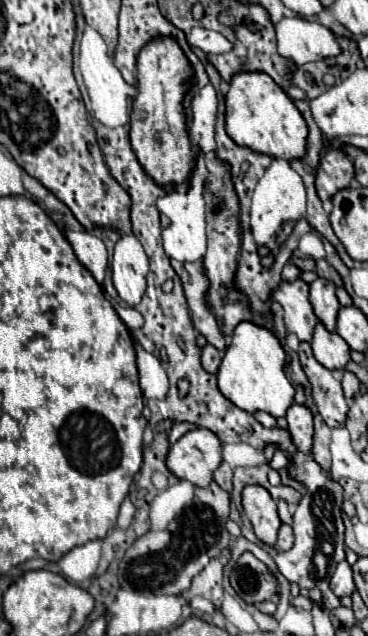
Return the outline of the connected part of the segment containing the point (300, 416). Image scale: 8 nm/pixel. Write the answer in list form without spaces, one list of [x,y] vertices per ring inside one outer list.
[[[293,404],[287,410],[287,422],[289,422],[289,434],[295,444],[295,454],[291,456],[289,464],[289,476],[297,480],[303,486],[303,496],[297,504],[297,510],[293,514],[293,532],[295,532],[295,544],[289,552],[279,552],[275,556],[279,572],[289,580],[299,584],[301,588],[319,588],[323,592],[323,604],[329,606],[329,610],[339,608],[339,598],[329,590],[329,580],[333,576],[335,566],[345,560],[345,526],[341,518],[341,504],[343,504],[343,488],[337,480],[329,476],[313,458],[313,416],[307,410],[307,406]]]

